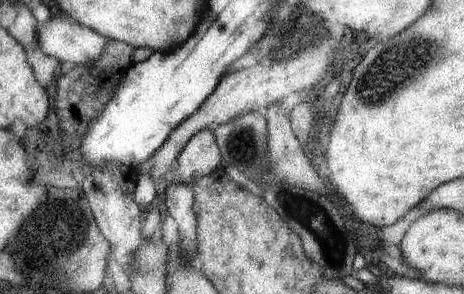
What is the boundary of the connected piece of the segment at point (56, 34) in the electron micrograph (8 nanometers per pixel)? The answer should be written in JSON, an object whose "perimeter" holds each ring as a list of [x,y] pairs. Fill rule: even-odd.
{"perimeter":[[[51,16],[46,24],[36,26],[36,37],[38,47],[46,54],[58,58],[59,62],[71,62],[83,66],[92,65],[97,59],[101,58],[101,53],[105,50],[105,45],[110,41],[106,36],[83,26],[81,23],[73,22],[66,17]]]}

